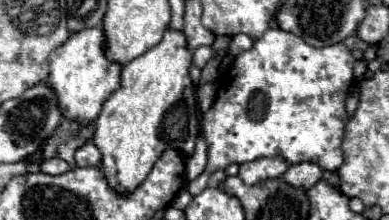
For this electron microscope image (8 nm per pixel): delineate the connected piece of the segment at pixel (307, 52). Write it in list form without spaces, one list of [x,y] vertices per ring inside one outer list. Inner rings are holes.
[[[268,29],[254,41],[252,49],[242,51],[230,69],[222,75],[216,91],[216,101],[202,117],[202,135],[208,145],[208,165],[202,175],[188,183],[190,195],[198,195],[210,173],[226,169],[230,163],[246,163],[260,157],[282,157],[286,163],[316,163],[324,171],[336,171],[342,165],[342,137],[346,115],[346,95],[354,81],[352,77],[354,57],[344,43],[328,47],[310,47],[304,39],[290,35],[282,29]]]

